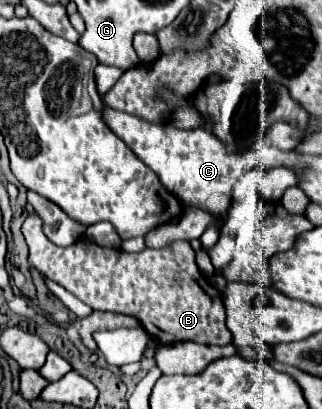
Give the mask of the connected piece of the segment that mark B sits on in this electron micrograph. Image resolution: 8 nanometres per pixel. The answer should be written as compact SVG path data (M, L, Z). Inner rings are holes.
M29 215L21 231L29 245L29 261L33 267L61 283L93 311L131 315L145 331L149 327L149 333L163 345L193 341L223 347L233 341L233 335L225 325L221 293L197 269L195 251L189 241L173 241L161 249L145 249L141 253L125 253L109 247L99 249L97 245L93 245L93 251L81 239L75 245L57 247L43 235L41 219L37 215Z

